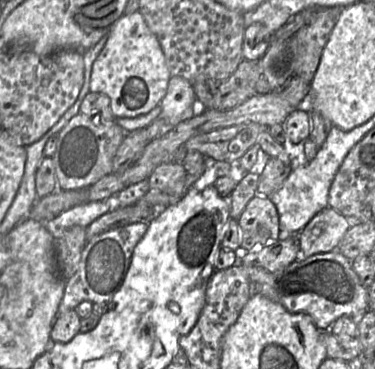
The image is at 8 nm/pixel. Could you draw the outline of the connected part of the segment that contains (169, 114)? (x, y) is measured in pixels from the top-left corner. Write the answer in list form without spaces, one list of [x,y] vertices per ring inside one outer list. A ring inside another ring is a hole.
[[[172,76],[160,106],[159,118],[173,127],[192,117],[197,109],[197,99],[192,84],[183,77]]]

